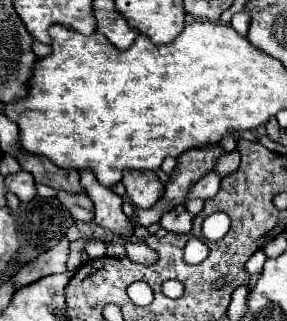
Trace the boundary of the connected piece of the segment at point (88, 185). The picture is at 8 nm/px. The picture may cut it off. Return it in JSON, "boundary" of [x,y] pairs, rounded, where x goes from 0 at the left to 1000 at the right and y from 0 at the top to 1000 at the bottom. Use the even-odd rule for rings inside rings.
{"boundary":[[[307,526],[279,533],[279,576],[328,632],[328,695],[369,707],[418,738],[453,738],[460,701],[425,657],[425,614],[383,583],[348,576],[334,564],[334,545]]]}

